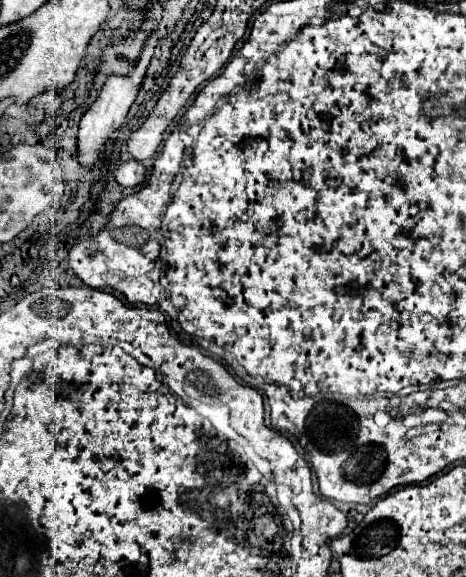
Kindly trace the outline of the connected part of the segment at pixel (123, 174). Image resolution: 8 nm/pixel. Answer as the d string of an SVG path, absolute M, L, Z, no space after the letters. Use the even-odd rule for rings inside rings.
M129 159L117 165L117 169L113 171L113 177L121 187L137 187L145 181L145 167L139 161Z

